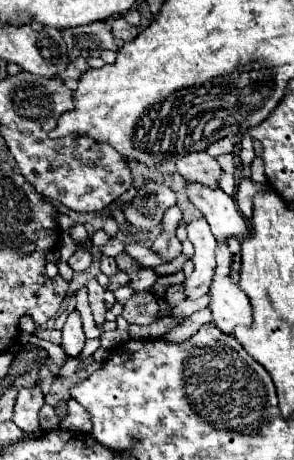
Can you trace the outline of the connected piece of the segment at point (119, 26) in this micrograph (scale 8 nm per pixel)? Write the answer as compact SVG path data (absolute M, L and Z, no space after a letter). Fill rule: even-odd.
M120 16L120 18L116 18L116 20L112 22L110 30L112 30L114 38L116 38L116 40L122 40L122 42L130 42L130 40L134 40L134 38L138 36L138 32L140 32L140 30L138 30L138 26L128 24L122 16Z

